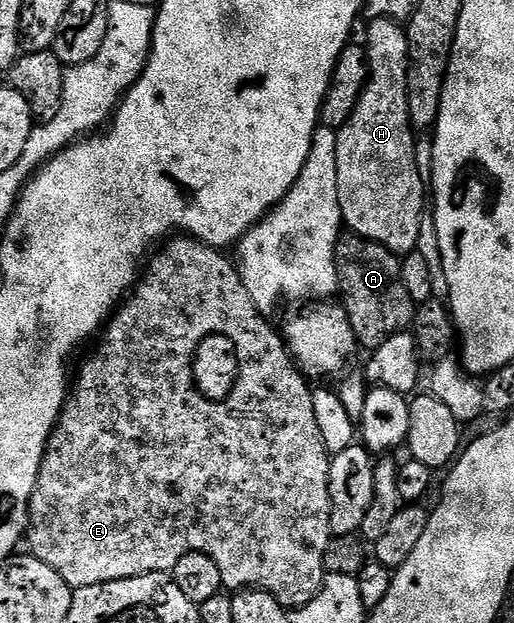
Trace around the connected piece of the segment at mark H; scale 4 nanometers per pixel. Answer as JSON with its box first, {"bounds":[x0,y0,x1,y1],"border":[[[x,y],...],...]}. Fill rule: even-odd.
{"bounds":[335,18,427,256],"border":[[[374,18],[368,23],[365,30],[363,45],[367,52],[369,61],[369,78],[365,81],[363,92],[359,96],[359,104],[355,104],[355,112],[351,112],[351,120],[343,124],[337,131],[337,147],[335,148],[335,160],[337,161],[337,171],[339,172],[339,208],[341,209],[341,221],[352,233],[358,234],[360,238],[366,238],[372,242],[383,244],[383,248],[390,250],[392,254],[404,256],[414,253],[419,240],[419,228],[421,227],[421,217],[427,213],[427,178],[421,175],[421,166],[417,163],[417,138],[411,116],[407,112],[407,72],[409,71],[409,41],[405,35],[406,27],[400,21],[392,18]]]}

